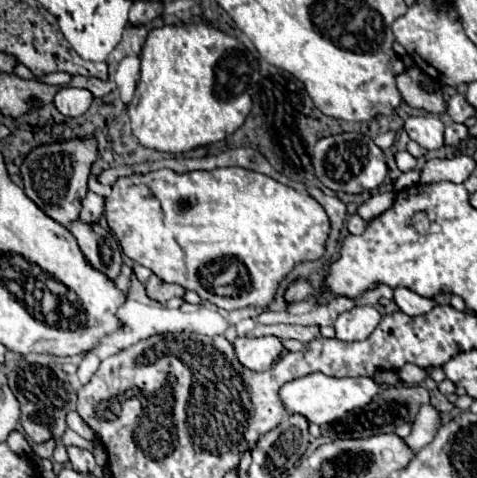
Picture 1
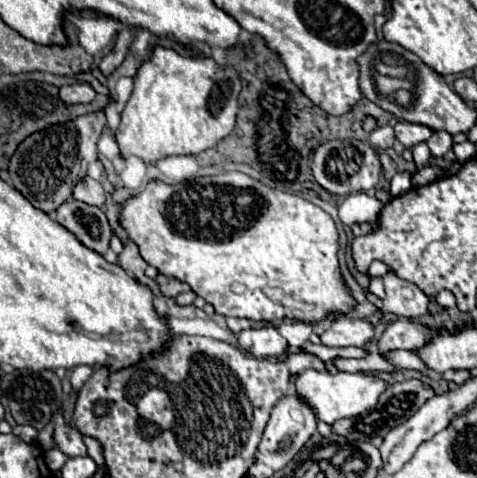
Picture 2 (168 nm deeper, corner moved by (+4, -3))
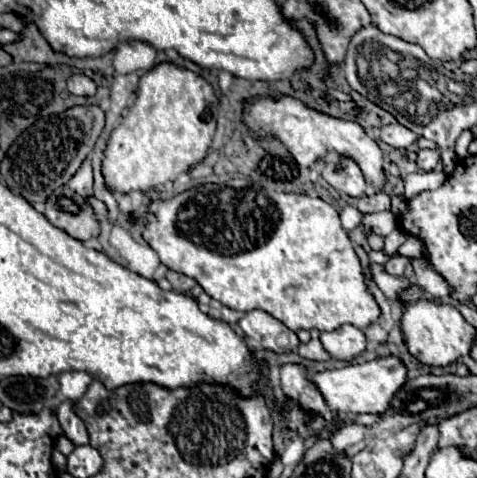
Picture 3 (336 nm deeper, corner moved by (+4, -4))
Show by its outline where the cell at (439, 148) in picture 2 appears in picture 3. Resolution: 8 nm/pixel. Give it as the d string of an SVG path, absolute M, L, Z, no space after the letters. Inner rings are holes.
M421 149L419 153L417 153L417 167L421 169L421 171L433 171L433 169L437 169L439 167L439 151L431 151L431 149Z

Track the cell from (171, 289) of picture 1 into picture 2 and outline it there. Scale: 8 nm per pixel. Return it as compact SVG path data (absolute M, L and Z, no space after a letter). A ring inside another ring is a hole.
M159 274L159 276L155 278L155 282L159 284L161 294L163 294L163 296L169 296L169 298L175 298L177 294L181 294L181 292L189 292L189 290L191 290L187 284L179 282L179 280L171 280L171 278L163 276L163 274Z

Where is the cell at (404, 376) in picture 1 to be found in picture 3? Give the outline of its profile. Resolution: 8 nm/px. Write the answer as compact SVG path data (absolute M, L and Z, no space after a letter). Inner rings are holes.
M311 339L309 343L301 343L299 345L299 355L311 361L329 361L327 351L321 347L319 339Z

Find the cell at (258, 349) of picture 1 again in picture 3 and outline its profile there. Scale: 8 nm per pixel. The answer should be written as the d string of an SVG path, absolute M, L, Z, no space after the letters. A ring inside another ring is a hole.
M261 309L245 313L239 319L239 327L243 329L245 337L259 341L263 349L269 349L273 353L289 353L299 345L295 331Z

